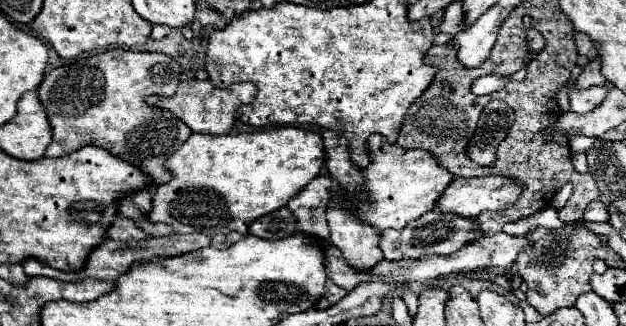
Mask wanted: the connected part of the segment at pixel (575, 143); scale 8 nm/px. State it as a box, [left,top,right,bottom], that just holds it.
[569,132,595,153]

